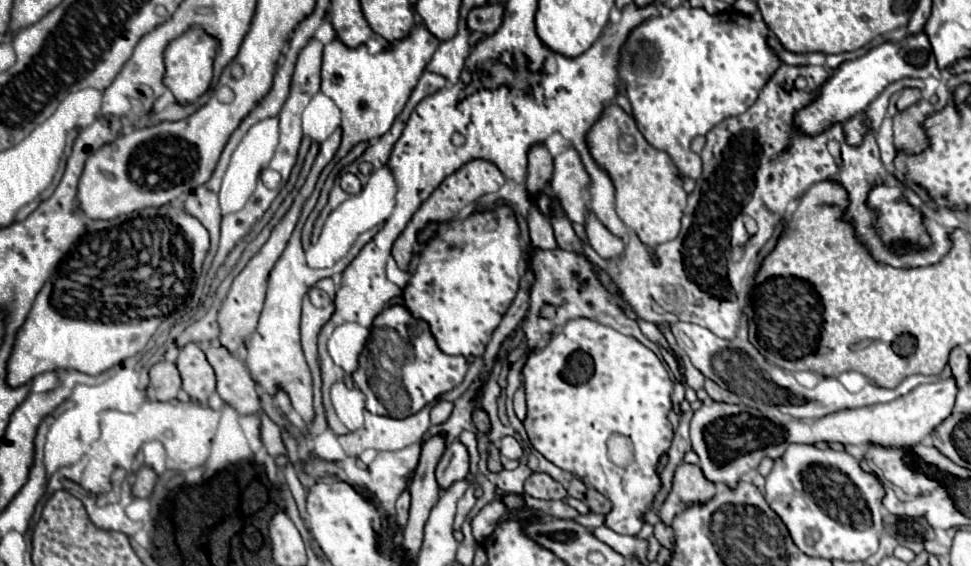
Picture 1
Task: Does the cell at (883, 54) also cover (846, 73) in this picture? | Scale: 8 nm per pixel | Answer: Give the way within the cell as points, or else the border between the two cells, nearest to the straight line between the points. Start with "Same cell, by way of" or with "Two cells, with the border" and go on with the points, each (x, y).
Same cell, by way of (865, 63)

